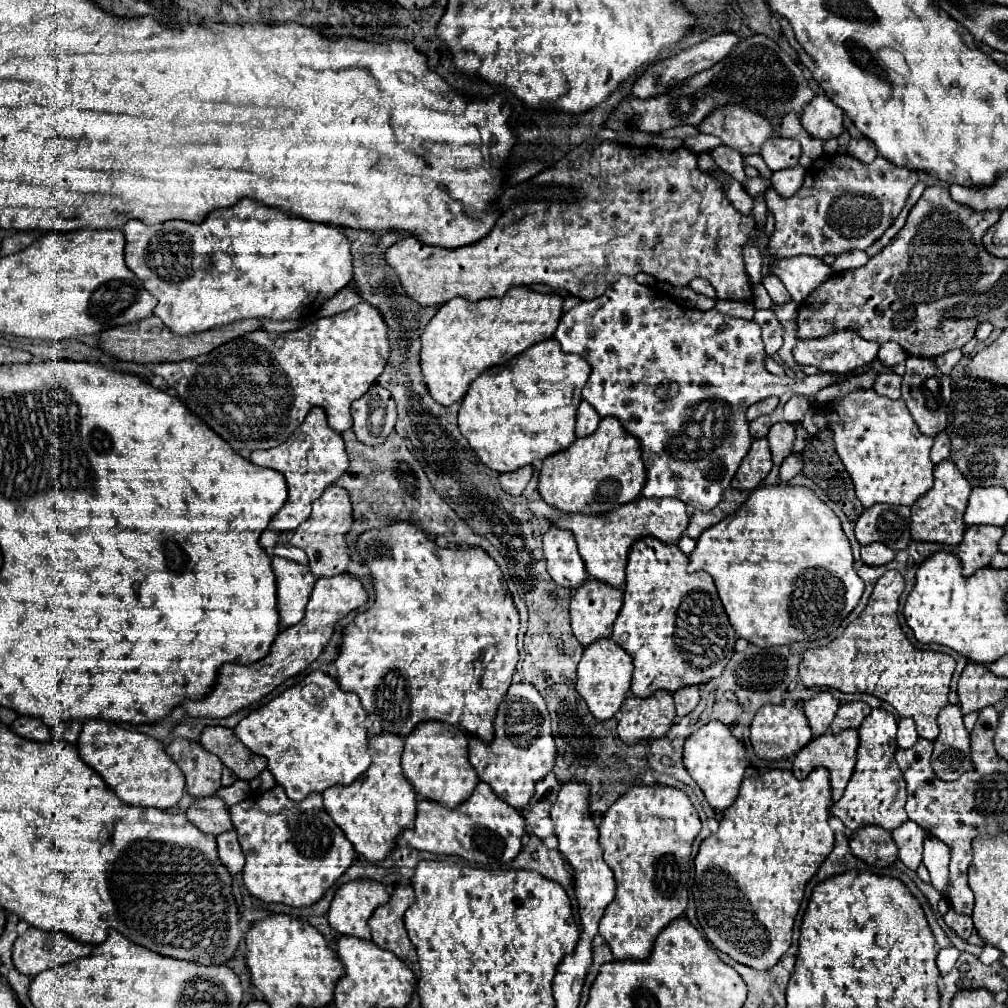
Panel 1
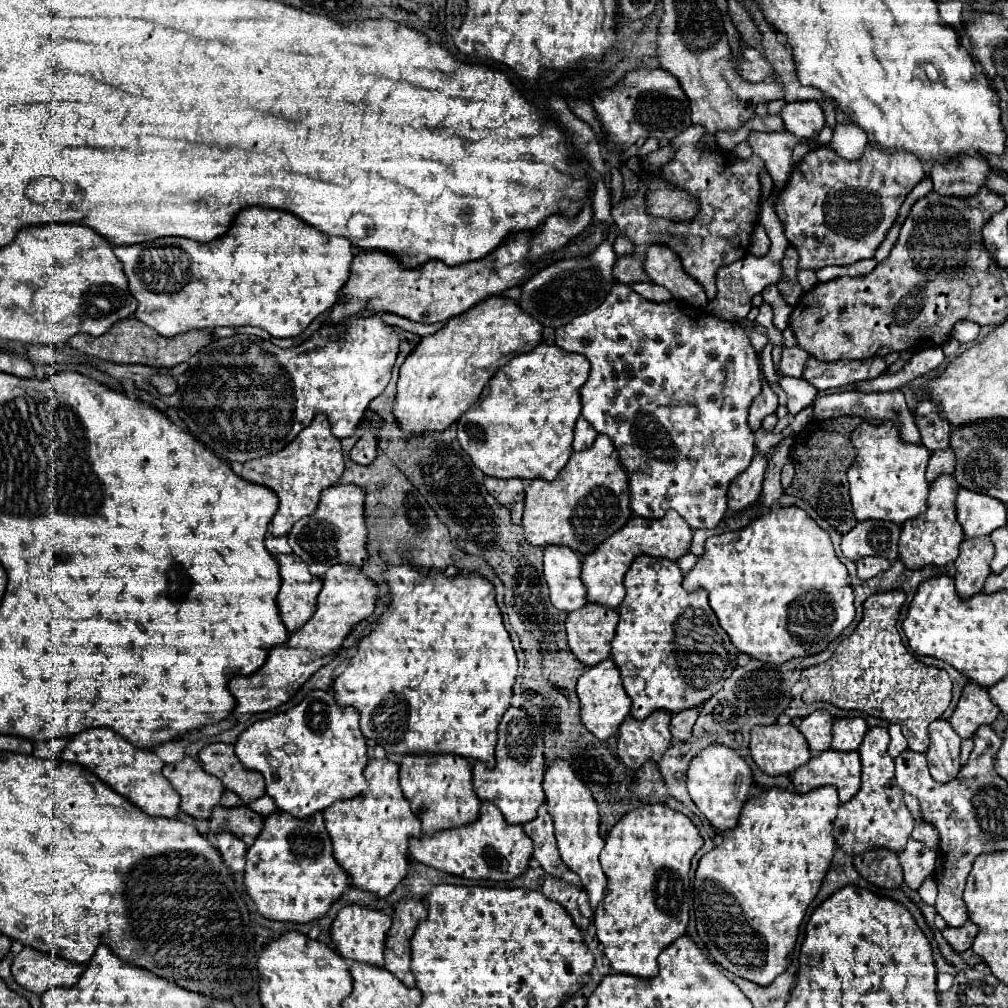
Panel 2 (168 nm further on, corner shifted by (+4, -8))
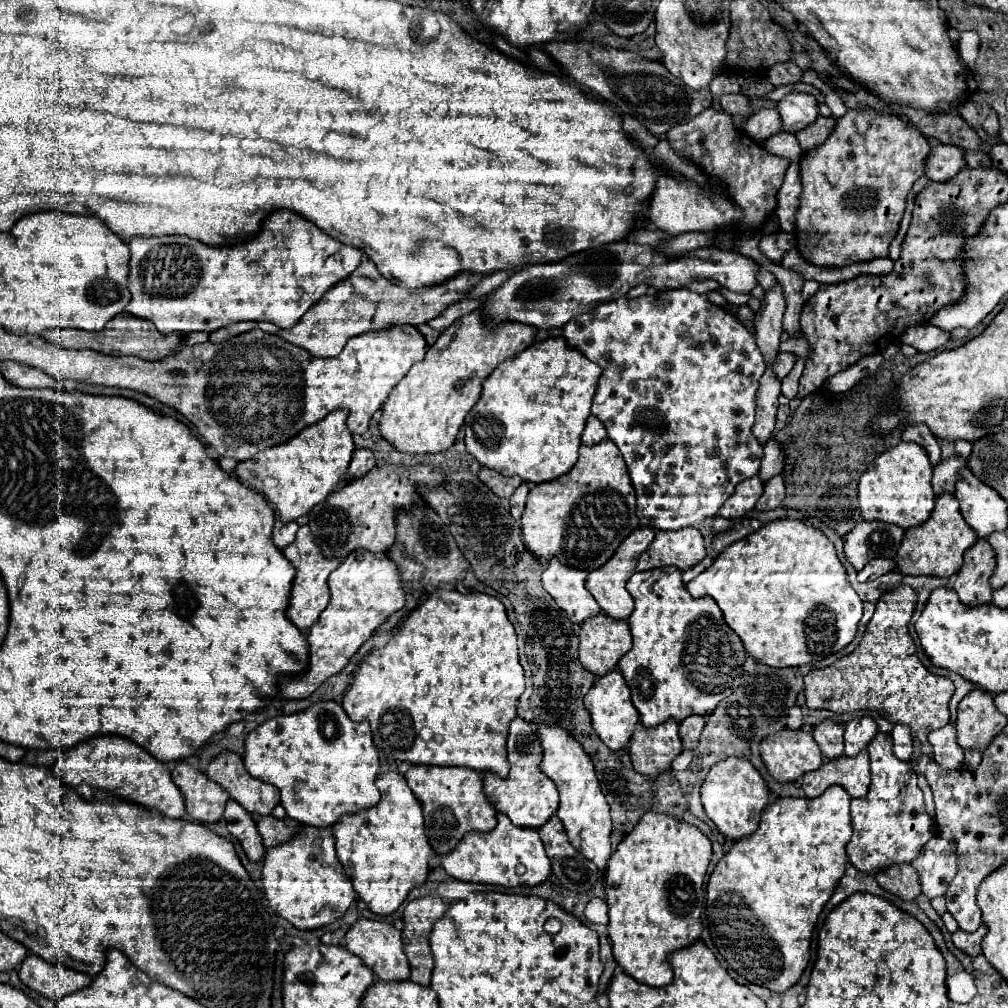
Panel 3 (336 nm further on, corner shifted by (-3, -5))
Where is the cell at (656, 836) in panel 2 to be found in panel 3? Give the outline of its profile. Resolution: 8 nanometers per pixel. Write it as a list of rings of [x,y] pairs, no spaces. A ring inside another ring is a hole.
[[[645,812],[633,832],[629,832],[613,856],[605,876],[605,900],[609,904],[609,938],[617,964],[635,980],[649,986],[665,986],[673,978],[667,956],[699,940],[701,904],[705,900],[703,878],[711,860],[711,840],[693,824],[677,820],[669,814]]]

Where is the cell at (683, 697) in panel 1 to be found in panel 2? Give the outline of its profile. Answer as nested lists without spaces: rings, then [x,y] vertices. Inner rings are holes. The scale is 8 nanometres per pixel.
[[[694,707],[694,709],[680,711],[680,713],[672,715],[672,721],[670,721],[670,731],[672,731],[674,741],[688,741],[688,739],[690,739],[696,717],[698,717],[698,709],[696,709],[696,707]]]

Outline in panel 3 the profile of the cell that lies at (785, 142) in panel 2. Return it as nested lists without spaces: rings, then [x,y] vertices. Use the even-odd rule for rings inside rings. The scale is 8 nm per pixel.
[[[759,110],[747,120],[745,132],[755,140],[757,140],[757,136],[759,136],[759,140],[765,140],[769,136],[783,132],[783,122],[781,122],[777,110]]]

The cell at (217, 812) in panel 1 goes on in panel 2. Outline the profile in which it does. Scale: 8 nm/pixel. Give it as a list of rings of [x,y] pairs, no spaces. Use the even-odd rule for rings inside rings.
[[[218,805],[210,819],[210,837],[216,833],[218,827],[228,827],[232,833],[240,835],[240,839],[250,847],[260,835],[262,823],[264,823],[264,817],[254,813],[246,805],[240,805],[234,809],[224,809]]]

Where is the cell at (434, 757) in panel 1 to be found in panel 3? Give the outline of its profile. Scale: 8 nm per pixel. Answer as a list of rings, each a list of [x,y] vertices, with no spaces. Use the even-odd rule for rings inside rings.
[[[415,764],[405,772],[405,780],[425,812],[425,834],[437,854],[451,852],[471,830],[487,832],[497,826],[495,808],[483,792],[483,778],[477,770],[461,766],[423,766]]]

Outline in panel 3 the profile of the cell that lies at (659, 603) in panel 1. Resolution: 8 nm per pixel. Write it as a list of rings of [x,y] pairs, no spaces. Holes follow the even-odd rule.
[[[653,568],[635,572],[627,582],[627,590],[635,600],[635,610],[627,620],[633,634],[633,646],[617,666],[627,686],[631,688],[633,706],[637,708],[639,718],[647,728],[657,726],[669,718],[681,722],[691,714],[713,712],[715,706],[739,686],[743,662],[747,658],[739,636],[725,624],[715,600],[711,596],[693,598],[681,580],[681,574],[683,572],[679,568]]]

